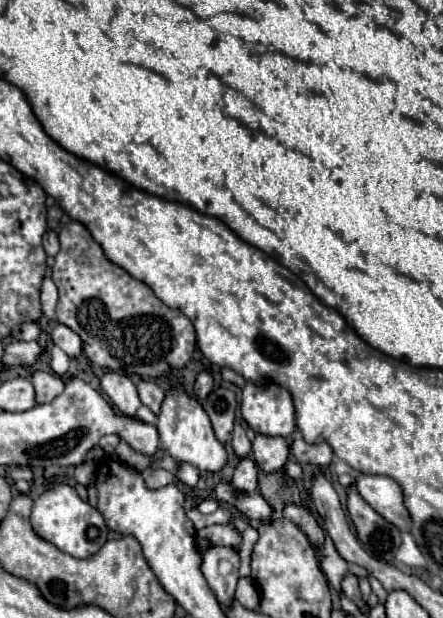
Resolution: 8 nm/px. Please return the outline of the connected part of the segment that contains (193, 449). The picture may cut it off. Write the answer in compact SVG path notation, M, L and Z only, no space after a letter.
M180 384L170 386L170 390L166 392L166 398L162 402L156 428L160 434L162 448L178 462L188 462L202 472L220 472L222 466L226 464L226 450L216 440L208 414L204 412L202 404L184 390L184 386L180 386Z

